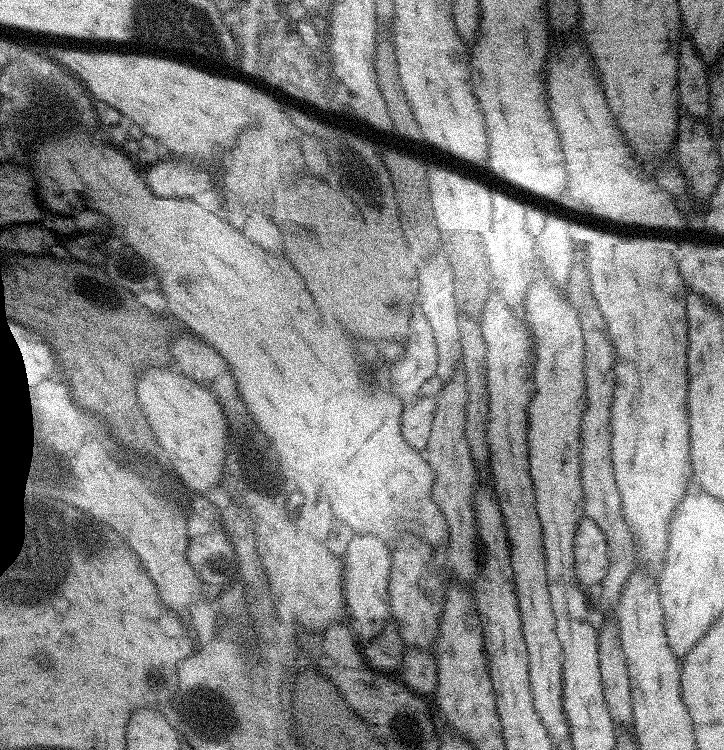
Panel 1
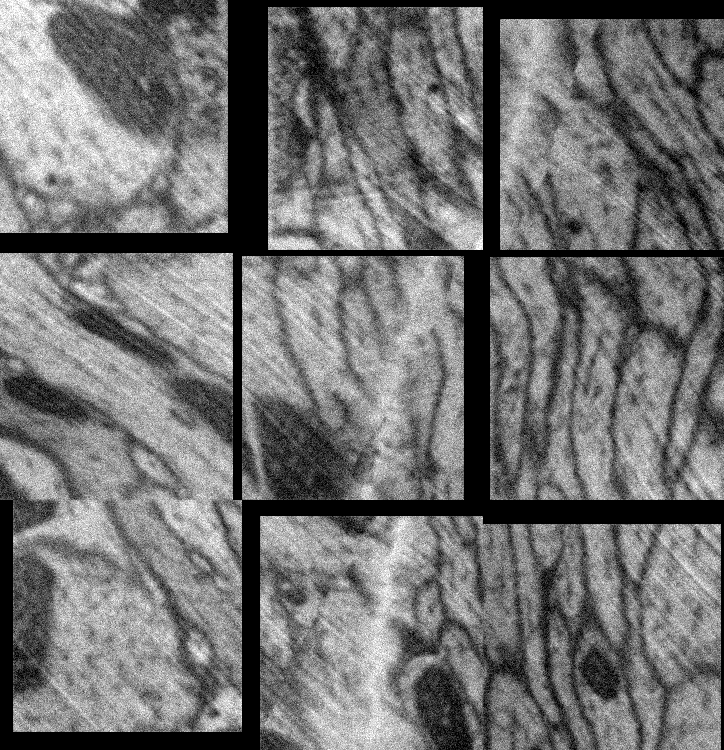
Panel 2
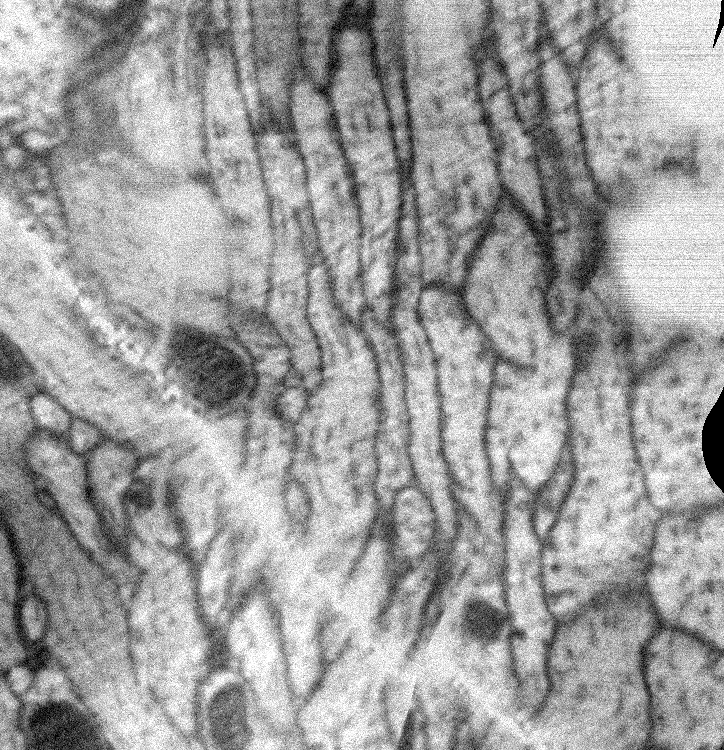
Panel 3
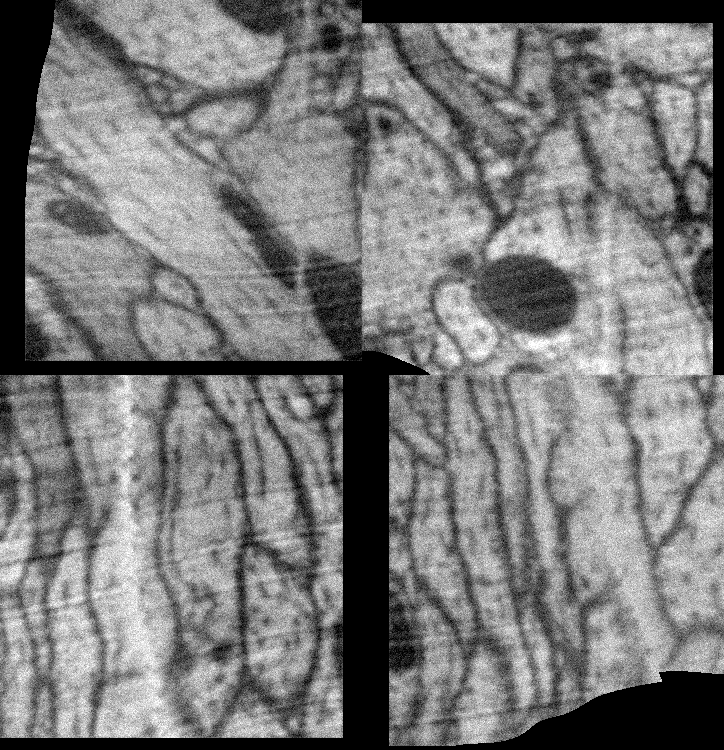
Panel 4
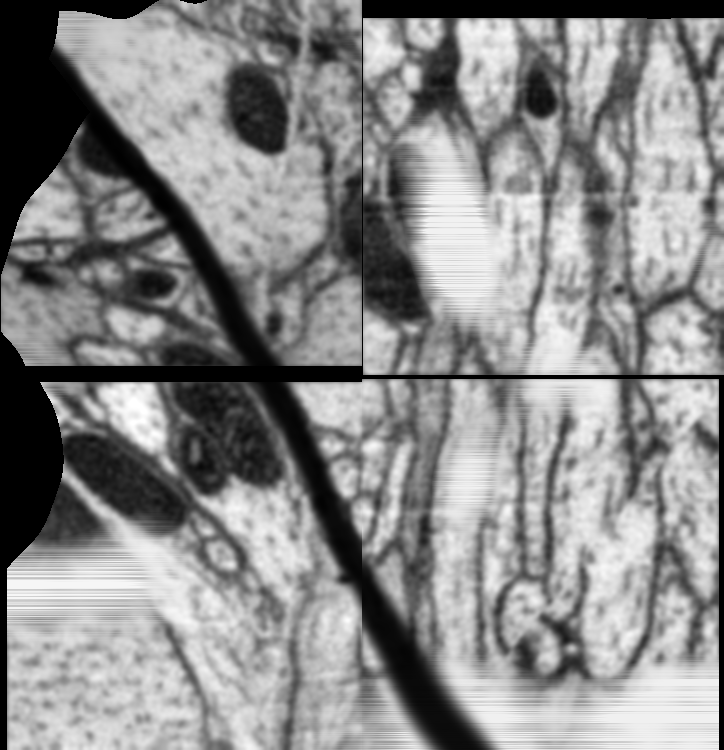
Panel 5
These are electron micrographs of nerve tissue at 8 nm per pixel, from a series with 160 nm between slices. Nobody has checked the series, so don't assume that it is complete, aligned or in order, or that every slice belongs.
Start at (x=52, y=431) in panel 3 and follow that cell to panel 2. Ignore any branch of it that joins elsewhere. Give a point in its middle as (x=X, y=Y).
(x=152, y=468)

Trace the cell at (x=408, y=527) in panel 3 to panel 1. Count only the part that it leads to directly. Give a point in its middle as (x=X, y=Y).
(x=593, y=561)

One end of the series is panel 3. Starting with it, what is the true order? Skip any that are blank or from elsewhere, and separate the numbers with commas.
3, 2, 4, 1, 5

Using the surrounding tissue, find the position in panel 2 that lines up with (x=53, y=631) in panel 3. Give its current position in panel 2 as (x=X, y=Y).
(x=213, y=668)

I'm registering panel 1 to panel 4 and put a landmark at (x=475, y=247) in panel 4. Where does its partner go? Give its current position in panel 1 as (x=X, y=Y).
(x=164, y=662)

